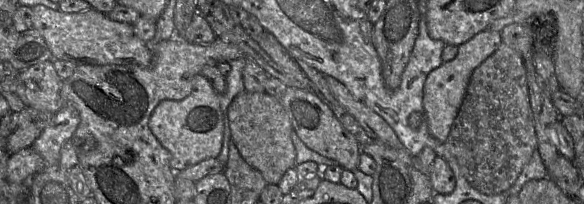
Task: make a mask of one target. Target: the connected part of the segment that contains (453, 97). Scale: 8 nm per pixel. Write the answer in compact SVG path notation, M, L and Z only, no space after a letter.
M490 30L479 32L465 43L457 46L457 55L453 60L442 63L427 75L423 89L424 114L427 118L429 133L439 142L445 143L449 136L473 71L492 55L501 43L500 32Z

